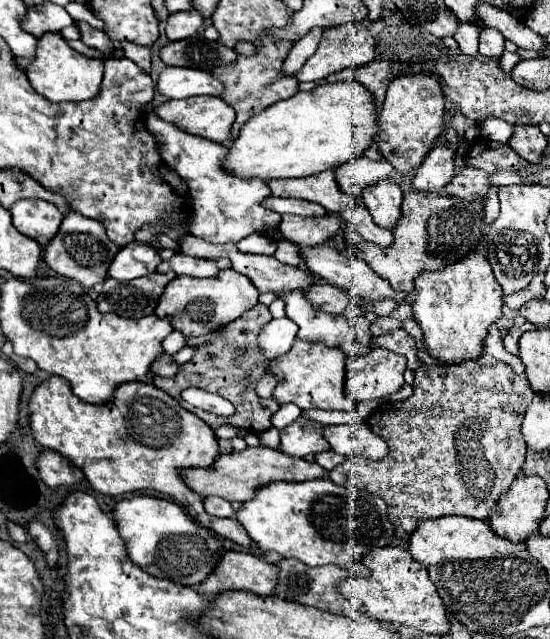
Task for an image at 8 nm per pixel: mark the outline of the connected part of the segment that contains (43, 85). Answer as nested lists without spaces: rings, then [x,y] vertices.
[[[43,34],[37,40],[35,60],[25,70],[31,86],[51,102],[91,100],[99,94],[99,84],[103,80],[103,60],[79,54],[59,34]]]

